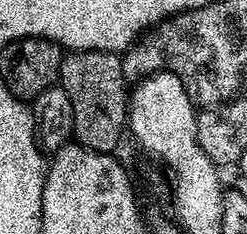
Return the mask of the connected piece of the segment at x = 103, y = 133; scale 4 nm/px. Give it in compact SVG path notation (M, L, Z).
M104 51L67 52L60 67L60 88L72 99L73 140L97 153L113 154L122 132L128 129L128 79L122 70L122 57Z

